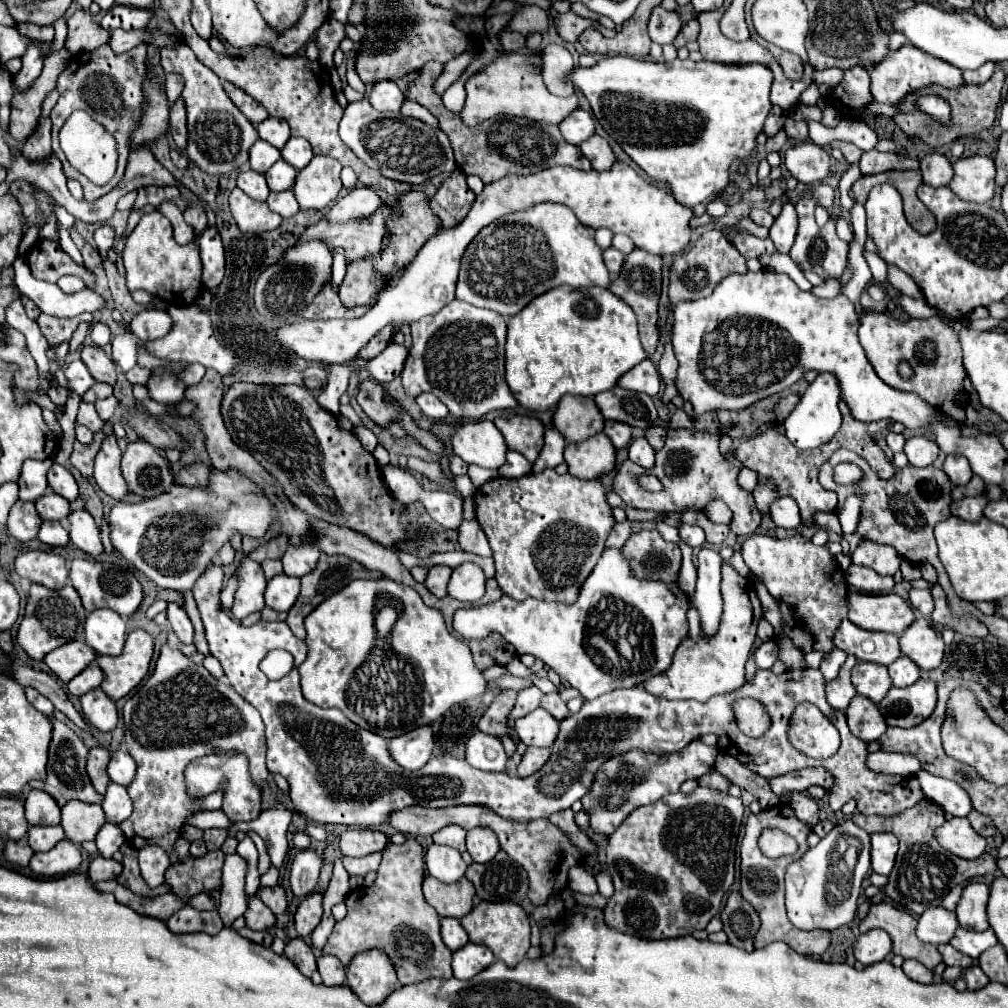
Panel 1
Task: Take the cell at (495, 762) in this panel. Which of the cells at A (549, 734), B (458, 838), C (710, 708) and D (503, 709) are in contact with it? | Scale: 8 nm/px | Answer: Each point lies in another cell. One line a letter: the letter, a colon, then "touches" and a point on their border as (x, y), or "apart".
A: apart
B: apart
C: touches (480, 768)
D: touches (496, 738)

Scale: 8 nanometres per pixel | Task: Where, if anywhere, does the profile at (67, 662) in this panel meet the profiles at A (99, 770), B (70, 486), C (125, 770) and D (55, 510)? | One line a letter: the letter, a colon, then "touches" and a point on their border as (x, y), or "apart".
A: apart
B: apart
C: apart
D: apart

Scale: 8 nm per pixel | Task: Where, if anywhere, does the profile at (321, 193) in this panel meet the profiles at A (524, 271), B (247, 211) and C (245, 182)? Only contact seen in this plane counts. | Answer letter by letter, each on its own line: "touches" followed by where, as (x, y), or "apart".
A: apart
B: apart
C: apart

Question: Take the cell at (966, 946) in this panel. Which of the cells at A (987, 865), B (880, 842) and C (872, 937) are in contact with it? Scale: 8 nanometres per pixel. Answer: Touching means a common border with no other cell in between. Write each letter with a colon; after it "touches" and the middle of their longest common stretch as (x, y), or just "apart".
A: apart
B: apart
C: apart

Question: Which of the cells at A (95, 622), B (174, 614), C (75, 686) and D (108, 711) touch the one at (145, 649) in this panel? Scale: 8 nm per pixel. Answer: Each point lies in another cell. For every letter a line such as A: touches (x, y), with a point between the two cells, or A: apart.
A: touches (120, 653)
B: apart
C: touches (102, 672)
D: touches (107, 694)

